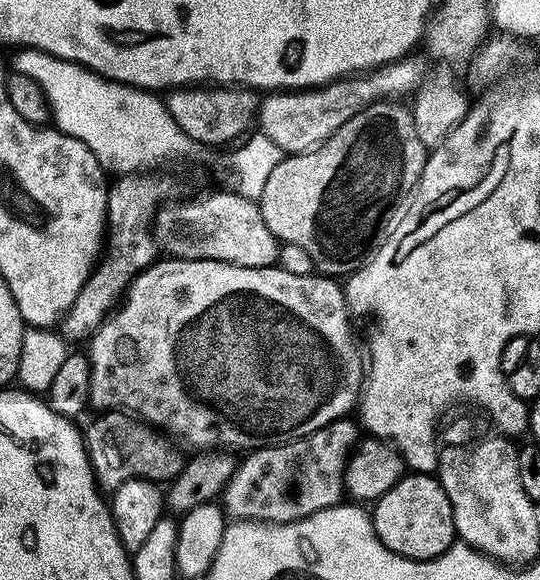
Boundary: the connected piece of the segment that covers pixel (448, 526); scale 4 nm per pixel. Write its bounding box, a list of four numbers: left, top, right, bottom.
[371,473,458,559]

